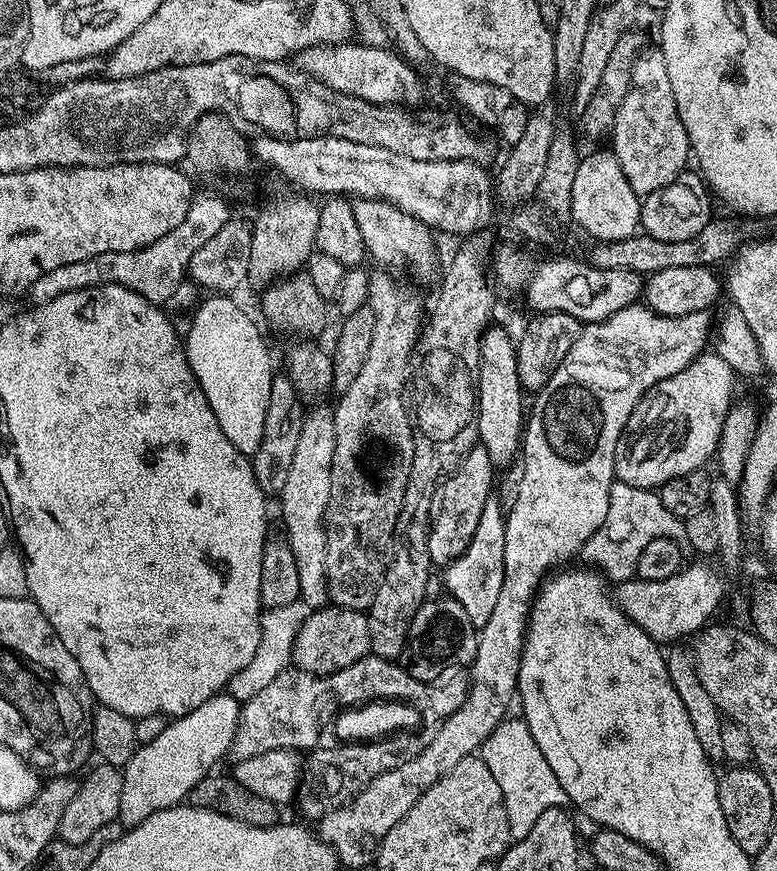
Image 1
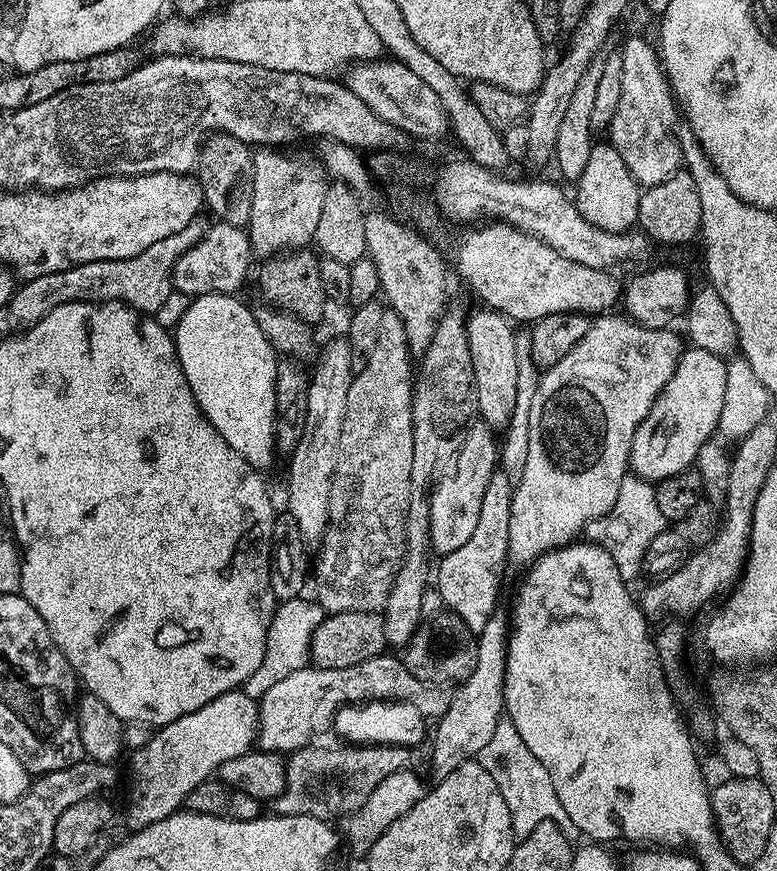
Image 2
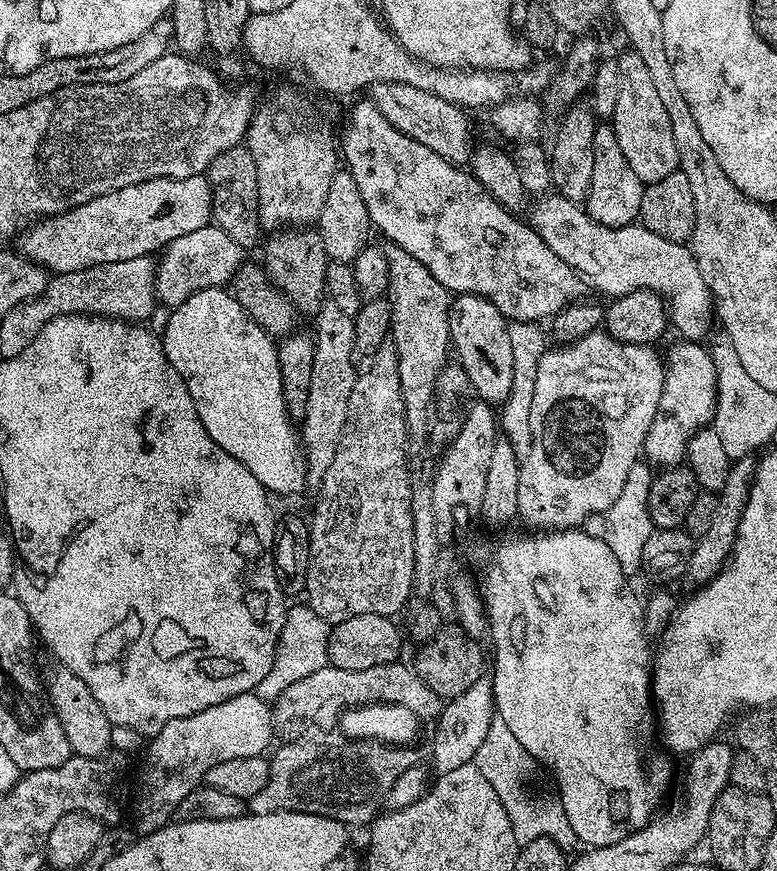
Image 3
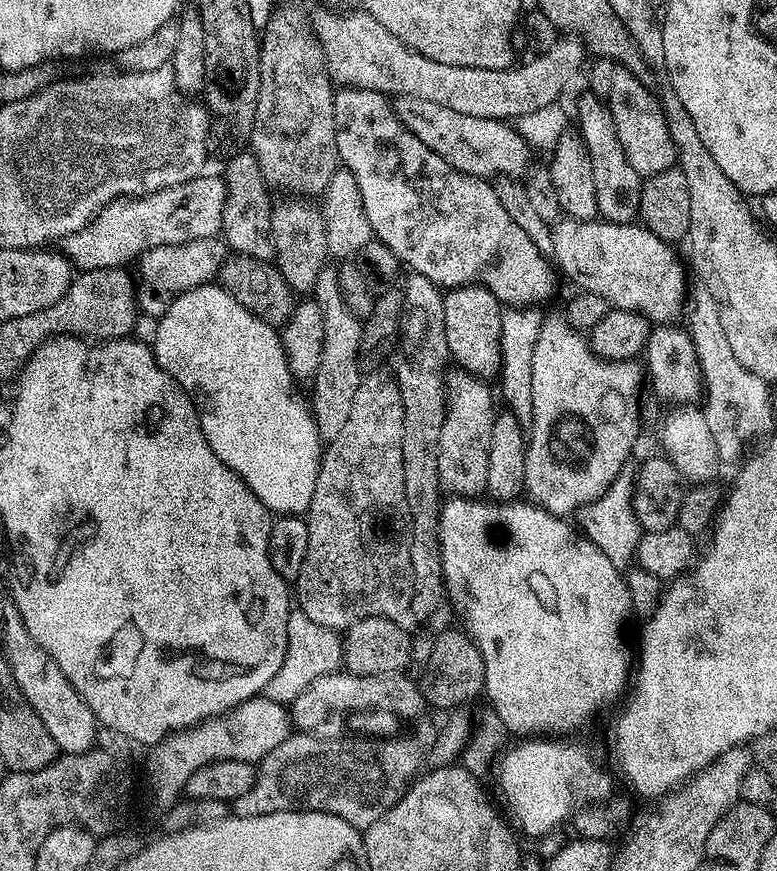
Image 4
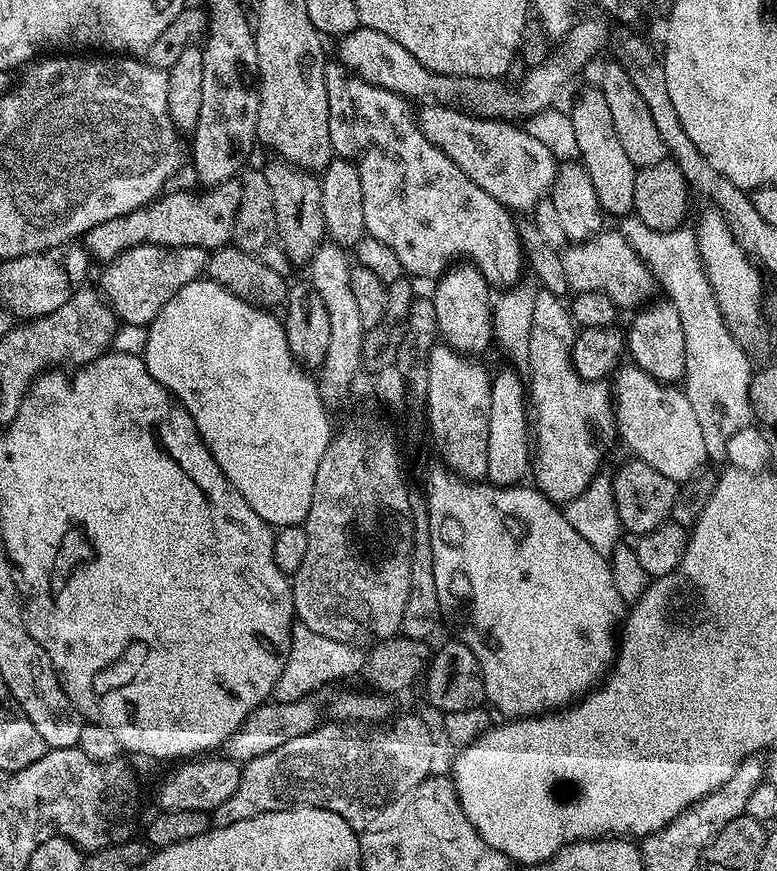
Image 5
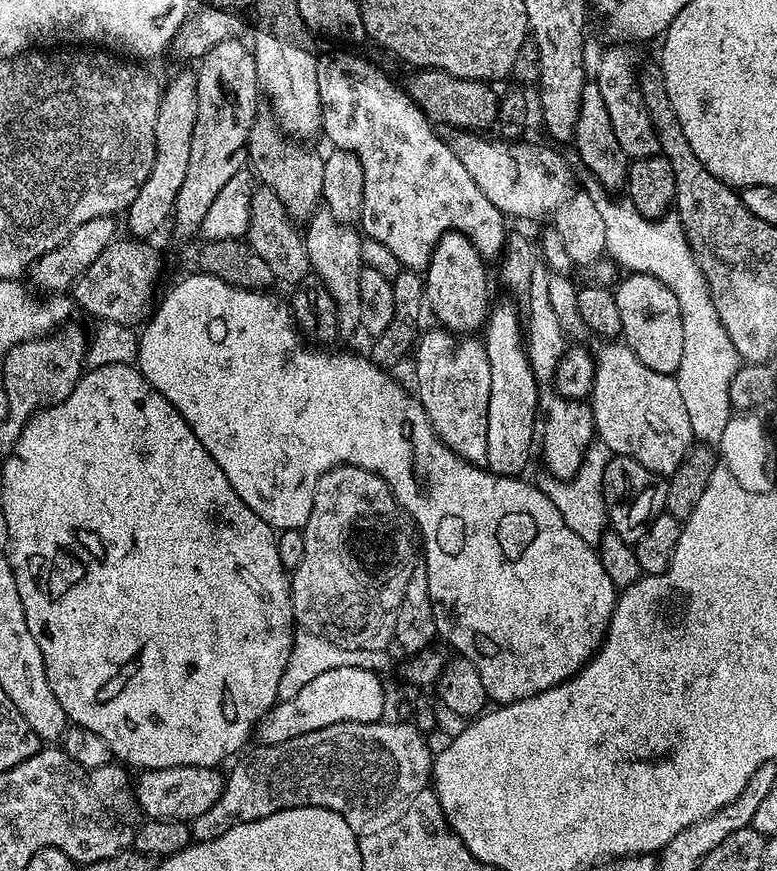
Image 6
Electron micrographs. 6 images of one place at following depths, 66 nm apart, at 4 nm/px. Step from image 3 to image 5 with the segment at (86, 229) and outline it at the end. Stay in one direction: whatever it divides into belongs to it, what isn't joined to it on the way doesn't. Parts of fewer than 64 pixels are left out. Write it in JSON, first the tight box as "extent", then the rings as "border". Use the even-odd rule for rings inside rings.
{"extent":[82,178,242,262],"border":[[[236,178],[209,187],[201,196],[192,192],[164,194],[130,214],[115,216],[94,226],[84,233],[82,243],[89,257],[99,262],[111,262],[126,250],[143,244],[161,244],[167,248],[222,248],[233,239],[238,202],[242,202],[242,186]]]}

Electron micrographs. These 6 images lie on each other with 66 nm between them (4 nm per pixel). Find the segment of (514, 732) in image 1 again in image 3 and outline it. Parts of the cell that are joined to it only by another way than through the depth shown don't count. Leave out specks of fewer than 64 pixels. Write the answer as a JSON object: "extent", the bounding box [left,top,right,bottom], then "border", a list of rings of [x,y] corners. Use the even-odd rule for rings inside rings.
{"extent":[473,713,580,854],"border":[[[493,713],[490,728],[486,732],[486,739],[479,746],[473,764],[479,770],[479,773],[486,778],[487,782],[494,787],[495,793],[500,796],[507,817],[510,818],[515,842],[519,847],[524,847],[544,836],[552,838],[565,854],[573,853],[571,851],[575,847],[576,849],[579,847],[580,843],[577,835],[571,829],[569,819],[566,818],[560,804],[558,802],[552,802],[552,804],[536,802],[526,792],[524,782],[533,768],[536,767],[536,762],[518,741],[518,738],[514,737],[506,722],[502,722],[500,715]]]}

